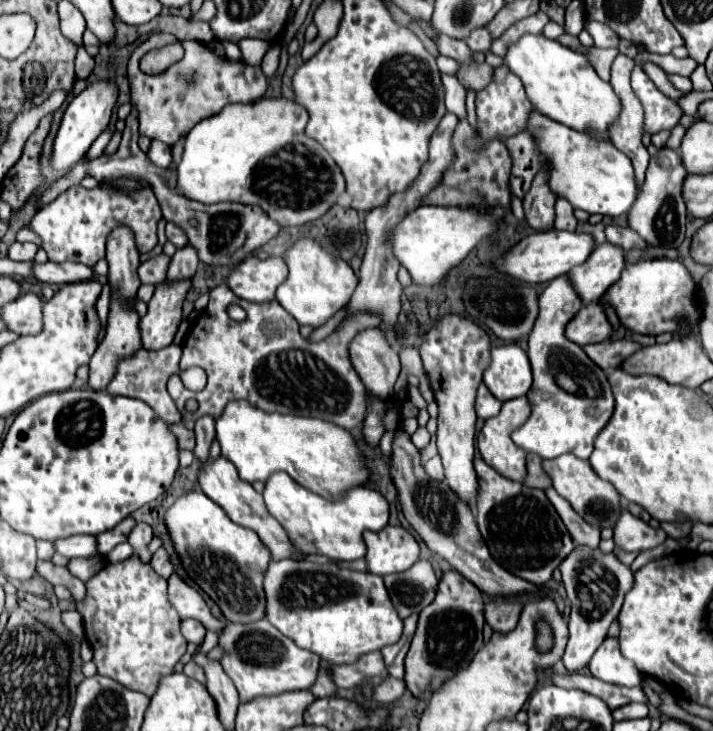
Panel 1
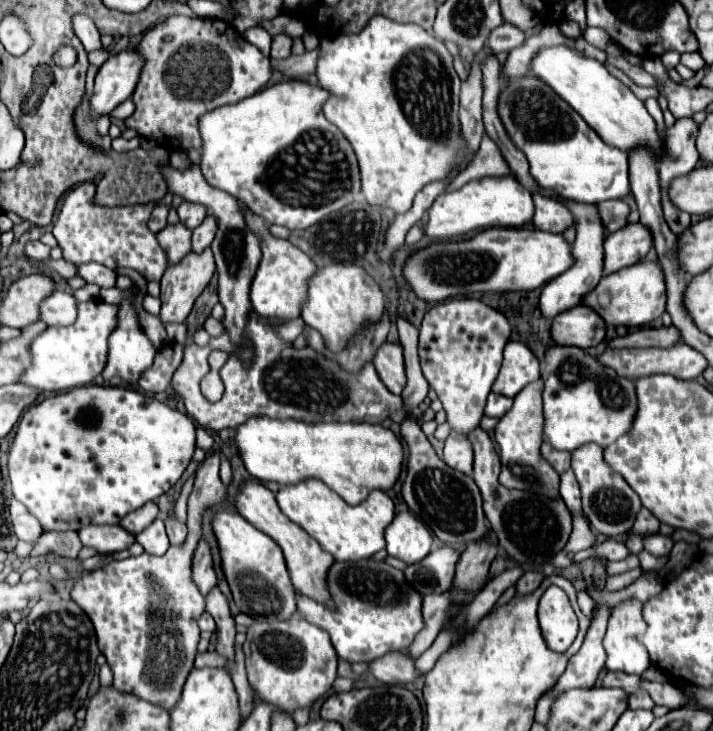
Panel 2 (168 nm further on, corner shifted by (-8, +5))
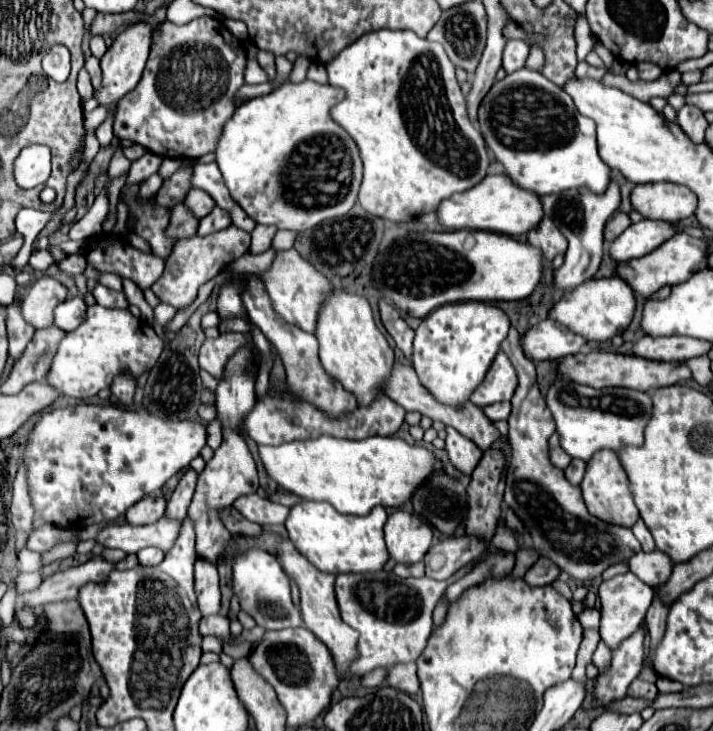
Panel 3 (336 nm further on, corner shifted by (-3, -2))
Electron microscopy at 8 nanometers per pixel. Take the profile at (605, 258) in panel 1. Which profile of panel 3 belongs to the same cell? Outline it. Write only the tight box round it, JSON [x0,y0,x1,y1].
[611,220,675,262]

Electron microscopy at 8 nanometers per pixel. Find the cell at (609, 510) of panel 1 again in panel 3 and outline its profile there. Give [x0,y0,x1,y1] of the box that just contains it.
[581,450,639,528]

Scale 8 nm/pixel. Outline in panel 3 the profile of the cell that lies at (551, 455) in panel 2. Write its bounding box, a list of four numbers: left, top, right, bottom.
[549,432,571,468]

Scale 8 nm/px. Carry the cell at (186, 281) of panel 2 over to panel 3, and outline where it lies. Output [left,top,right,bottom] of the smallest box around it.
[151,224,251,310]

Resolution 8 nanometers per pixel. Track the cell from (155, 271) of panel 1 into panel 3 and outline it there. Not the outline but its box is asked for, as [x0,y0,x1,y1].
[167,204,199,238]

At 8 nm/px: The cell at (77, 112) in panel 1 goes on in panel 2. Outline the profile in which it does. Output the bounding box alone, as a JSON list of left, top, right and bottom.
[88,51,142,121]

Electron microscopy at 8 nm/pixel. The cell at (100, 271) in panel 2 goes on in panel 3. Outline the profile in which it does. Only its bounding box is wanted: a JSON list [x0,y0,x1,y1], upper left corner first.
[93,284,129,310]

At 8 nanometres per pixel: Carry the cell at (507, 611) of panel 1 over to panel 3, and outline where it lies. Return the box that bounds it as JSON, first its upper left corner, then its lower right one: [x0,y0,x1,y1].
[525,558,561,586]

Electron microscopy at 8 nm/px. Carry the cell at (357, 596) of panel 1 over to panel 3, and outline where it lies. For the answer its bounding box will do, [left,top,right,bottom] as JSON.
[335,572,449,676]

